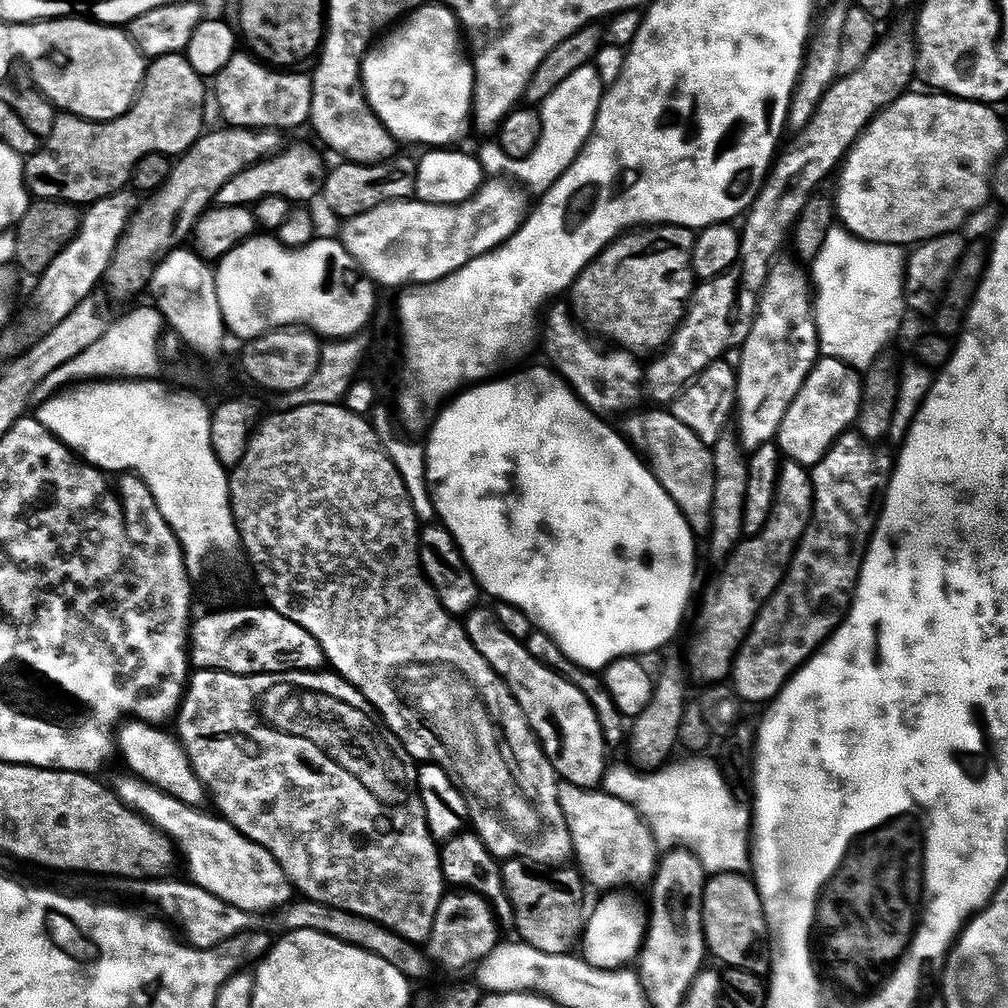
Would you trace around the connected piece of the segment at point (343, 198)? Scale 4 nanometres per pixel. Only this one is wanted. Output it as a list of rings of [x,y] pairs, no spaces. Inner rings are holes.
[[[397,154],[382,164],[340,162],[333,172],[331,169],[324,177],[322,201],[334,215],[347,218],[364,214],[383,204],[413,199],[416,194],[416,165],[415,159],[411,160],[403,154]]]

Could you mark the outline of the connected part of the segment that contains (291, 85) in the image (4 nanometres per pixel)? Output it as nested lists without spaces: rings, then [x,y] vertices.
[[[237,54],[214,78],[214,97],[221,110],[225,125],[233,128],[300,128],[312,118],[312,76],[296,72],[300,70],[277,70],[261,62],[255,55]]]

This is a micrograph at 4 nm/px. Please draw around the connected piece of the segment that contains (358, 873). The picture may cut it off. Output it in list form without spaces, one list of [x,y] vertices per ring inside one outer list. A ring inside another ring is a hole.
[[[200,670],[191,677],[186,700],[187,703],[183,705],[178,716],[178,739],[188,752],[188,757],[191,758],[192,765],[205,784],[211,799],[213,796],[218,800],[219,813],[246,838],[258,842],[258,846],[274,854],[293,887],[299,893],[303,893],[304,900],[313,900],[372,920],[376,924],[381,924],[383,928],[397,932],[399,936],[417,946],[423,945],[423,940],[424,943],[431,941],[434,918],[438,914],[442,898],[446,895],[446,881],[440,861],[441,845],[432,835],[426,818],[426,806],[422,806],[418,786],[420,769],[417,761],[404,749],[402,742],[373,715],[368,699],[354,685],[346,683],[341,676],[337,676],[331,670],[279,672],[269,676],[235,676],[229,672]]]

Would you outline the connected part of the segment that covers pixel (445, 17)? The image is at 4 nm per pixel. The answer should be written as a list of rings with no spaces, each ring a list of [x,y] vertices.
[[[426,2],[421,8],[416,9],[415,12],[407,13],[407,15],[405,15],[403,19],[401,19],[399,23],[387,33],[387,35],[385,35],[383,39],[381,39],[379,43],[369,51],[368,55],[364,58],[362,79],[364,82],[364,92],[368,95],[368,104],[371,105],[374,111],[376,111],[376,116],[379,117],[381,122],[392,131],[393,136],[402,142],[406,140],[412,144],[428,144],[424,146],[451,145],[448,143],[459,136],[460,130],[464,126],[463,123],[467,118],[469,121],[470,113],[474,108],[474,97],[476,95],[476,70],[473,61],[470,59],[469,53],[466,51],[465,41],[462,39],[462,25],[450,9],[443,8],[438,2]]]

